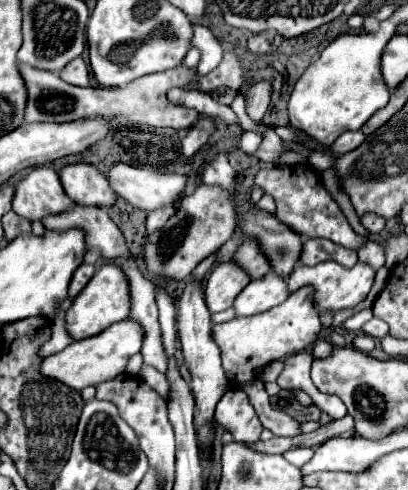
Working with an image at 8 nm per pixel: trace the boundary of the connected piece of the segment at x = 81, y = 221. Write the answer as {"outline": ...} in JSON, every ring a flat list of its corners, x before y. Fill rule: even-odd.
{"outline":[[74,204,62,214,44,216,42,224,50,230,68,230,74,226,84,228,88,250,98,248,104,258,120,258,120,260,130,258,122,232,100,206]]}

